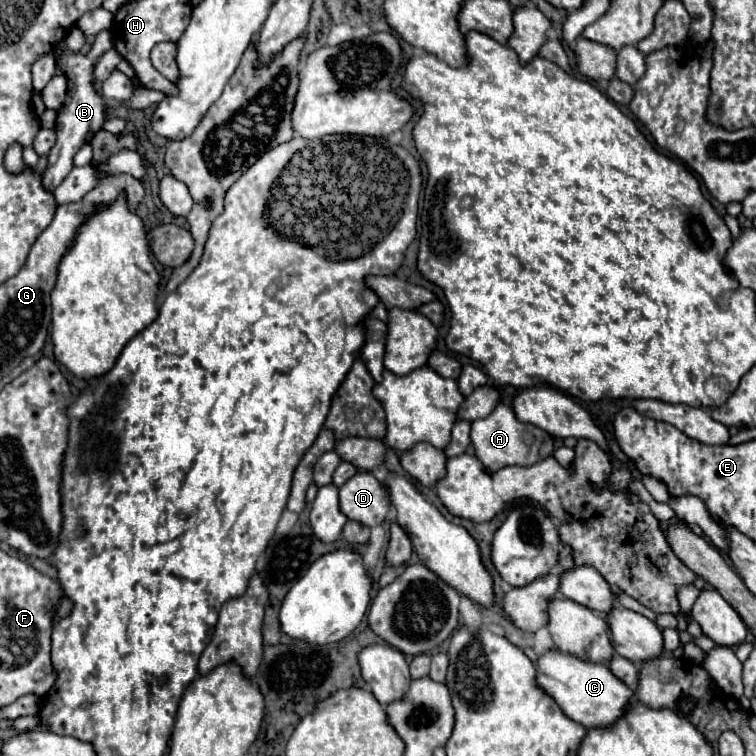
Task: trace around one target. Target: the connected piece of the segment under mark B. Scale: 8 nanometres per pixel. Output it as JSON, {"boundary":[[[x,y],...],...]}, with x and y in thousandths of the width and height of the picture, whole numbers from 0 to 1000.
{"boundary":[[[138,38],[132,41],[127,49],[124,49],[124,57],[122,57],[122,65],[108,73],[108,70],[93,70],[87,65],[82,65],[82,60],[74,62],[74,83],[77,89],[85,94],[87,104],[90,104],[90,131],[85,134],[85,139],[77,144],[77,157],[74,157],[74,189],[71,194],[66,197],[63,202],[63,221],[58,226],[58,247],[63,253],[71,253],[82,237],[93,229],[93,224],[98,221],[95,218],[95,208],[98,202],[122,184],[122,179],[127,173],[135,171],[135,165],[140,163],[140,144],[143,144],[143,136],[140,131],[132,126],[132,120],[124,115],[124,89],[130,83],[130,78],[151,62],[151,54],[148,54],[148,44],[146,38]]]}

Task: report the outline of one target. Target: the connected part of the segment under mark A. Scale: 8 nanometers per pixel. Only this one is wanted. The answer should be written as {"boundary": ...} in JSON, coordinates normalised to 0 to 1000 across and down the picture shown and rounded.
{"boundary":[[[661,533],[651,549],[640,554],[624,557],[624,589],[630,594],[630,604],[640,612],[646,623],[659,623],[664,618],[675,615],[688,615],[688,618],[701,618],[712,612],[714,607],[722,607],[725,602],[733,599],[733,581],[714,565],[701,562],[701,560],[688,560],[677,544],[677,538]]]}

